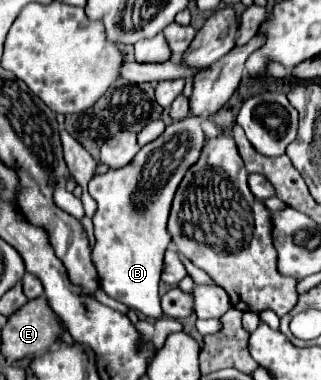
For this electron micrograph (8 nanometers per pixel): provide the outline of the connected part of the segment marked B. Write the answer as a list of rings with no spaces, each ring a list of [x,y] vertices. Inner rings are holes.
[[[204,116],[174,120],[154,142],[142,146],[130,164],[94,176],[88,182],[88,194],[98,204],[92,216],[96,234],[92,262],[100,286],[108,296],[144,312],[148,318],[158,318],[162,314],[158,282],[164,266],[164,252],[170,244],[170,234],[166,230],[168,212],[180,180],[200,158],[206,140],[202,130],[204,120]],[[152,306],[158,308],[156,314],[152,312]]]

